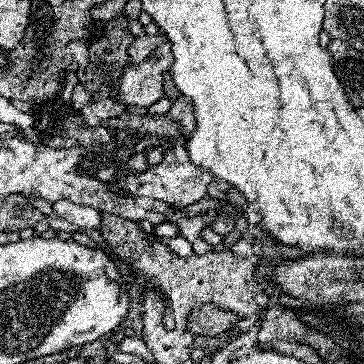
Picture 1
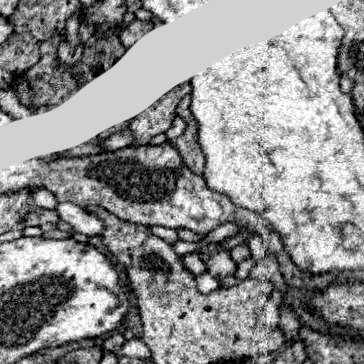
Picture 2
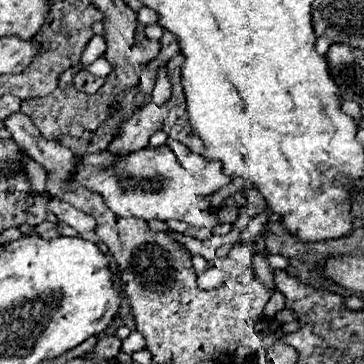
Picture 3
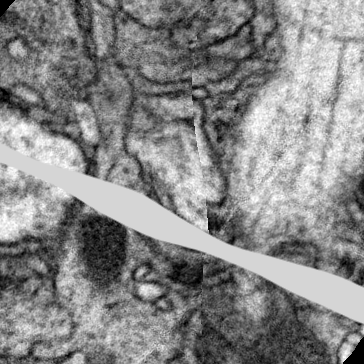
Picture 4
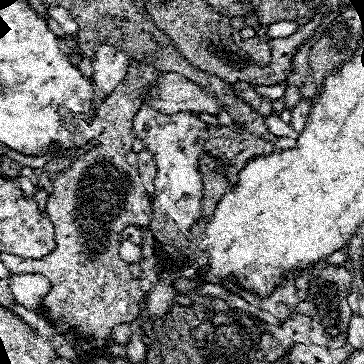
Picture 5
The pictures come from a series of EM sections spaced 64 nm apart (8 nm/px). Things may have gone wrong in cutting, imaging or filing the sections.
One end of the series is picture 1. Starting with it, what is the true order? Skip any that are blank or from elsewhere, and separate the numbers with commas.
1, 2, 3, 4, 5

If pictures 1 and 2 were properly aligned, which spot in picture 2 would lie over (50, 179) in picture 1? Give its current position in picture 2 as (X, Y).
(54, 184)

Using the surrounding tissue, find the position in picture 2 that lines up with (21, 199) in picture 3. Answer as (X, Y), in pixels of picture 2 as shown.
(24, 201)

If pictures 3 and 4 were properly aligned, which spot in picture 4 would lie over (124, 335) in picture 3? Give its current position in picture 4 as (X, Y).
(40, 271)

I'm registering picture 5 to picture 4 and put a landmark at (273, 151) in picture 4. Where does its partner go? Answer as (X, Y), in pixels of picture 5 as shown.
(255, 207)

